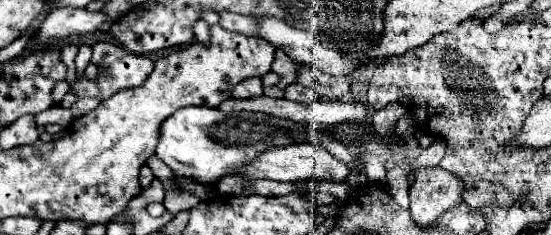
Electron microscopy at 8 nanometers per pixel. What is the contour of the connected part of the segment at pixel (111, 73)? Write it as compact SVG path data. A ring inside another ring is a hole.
M99 41L93 45L93 57L91 57L91 63L97 67L97 77L95 79L89 79L83 75L79 75L75 79L75 83L71 85L71 91L73 95L77 97L97 97L97 99L107 99L111 95L115 95L115 91L121 91L121 89L127 89L127 87L137 87L141 85L147 75L153 71L153 61L149 57L143 57L143 55L135 55L131 51L127 51L125 47L121 45L115 45L115 43L107 43L107 41Z

